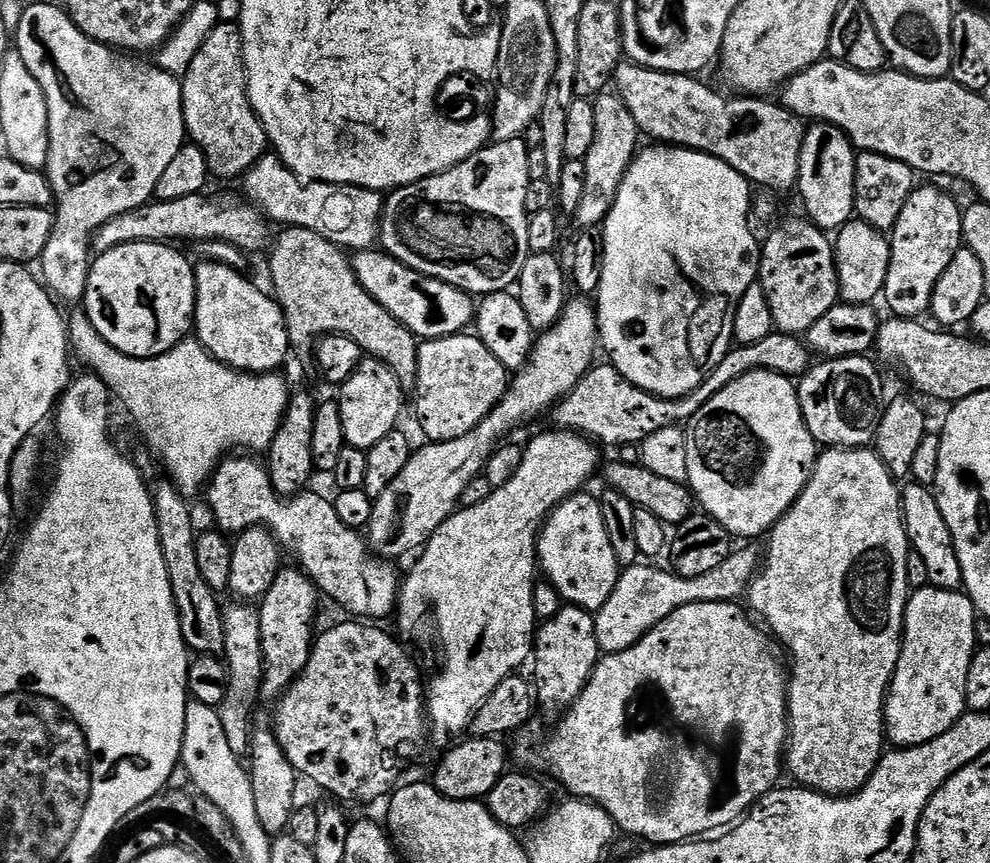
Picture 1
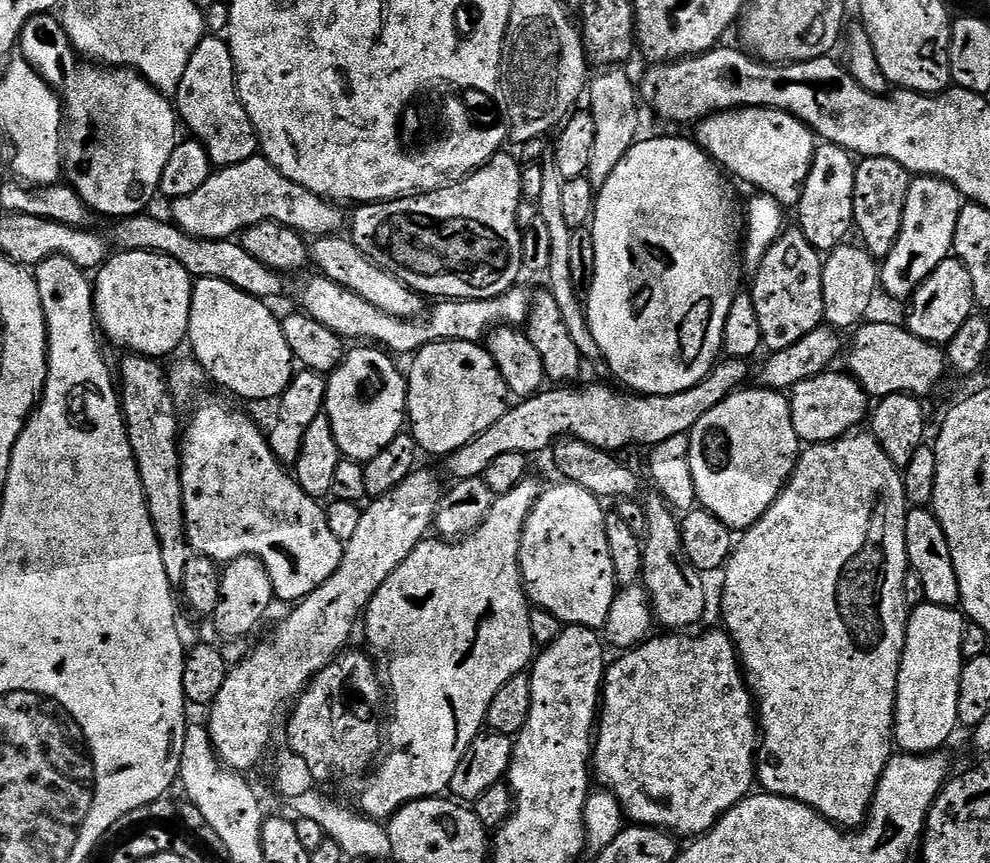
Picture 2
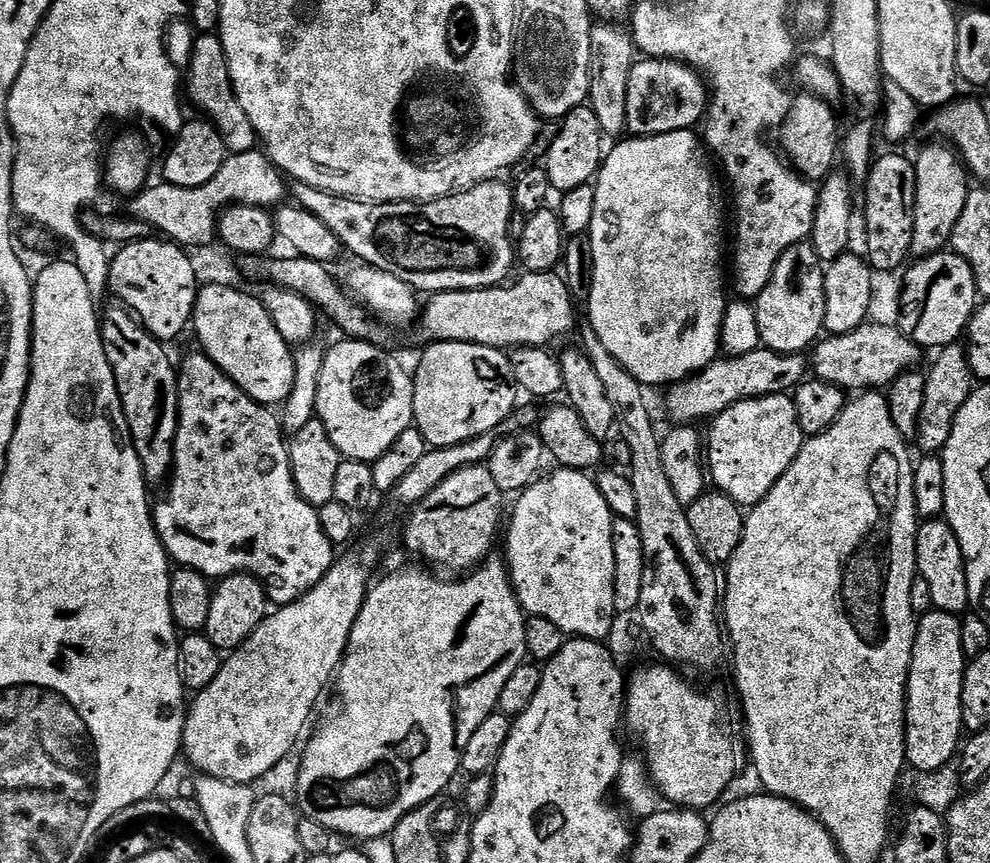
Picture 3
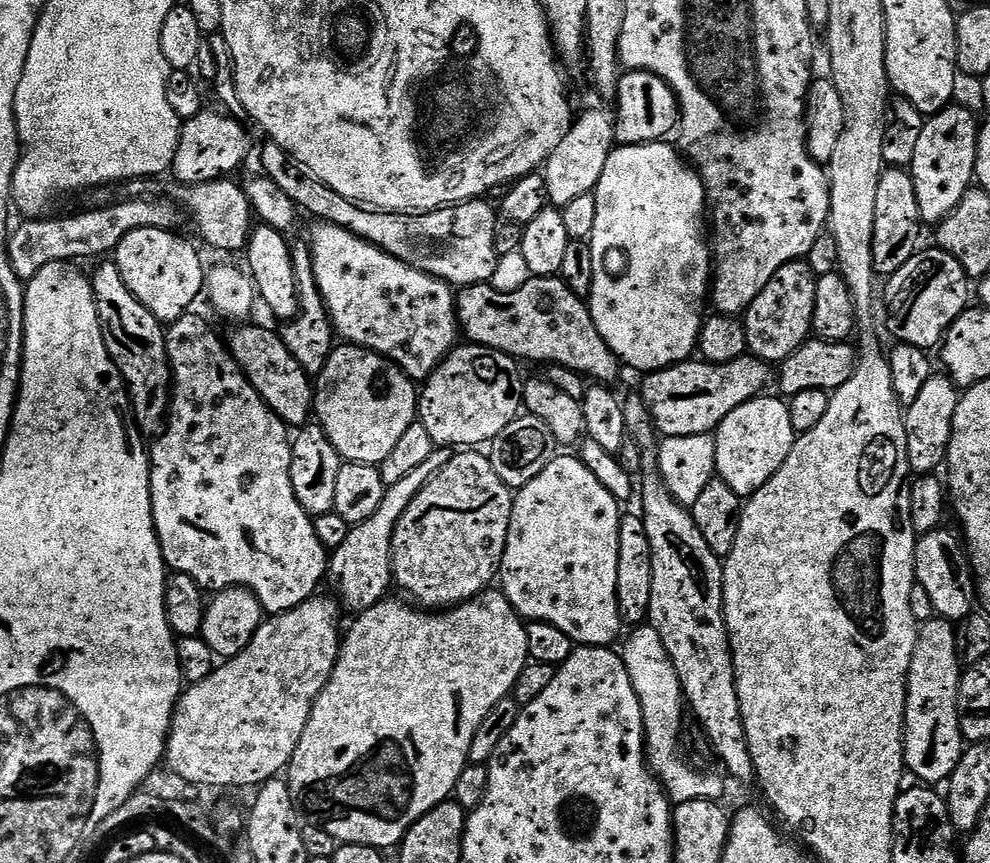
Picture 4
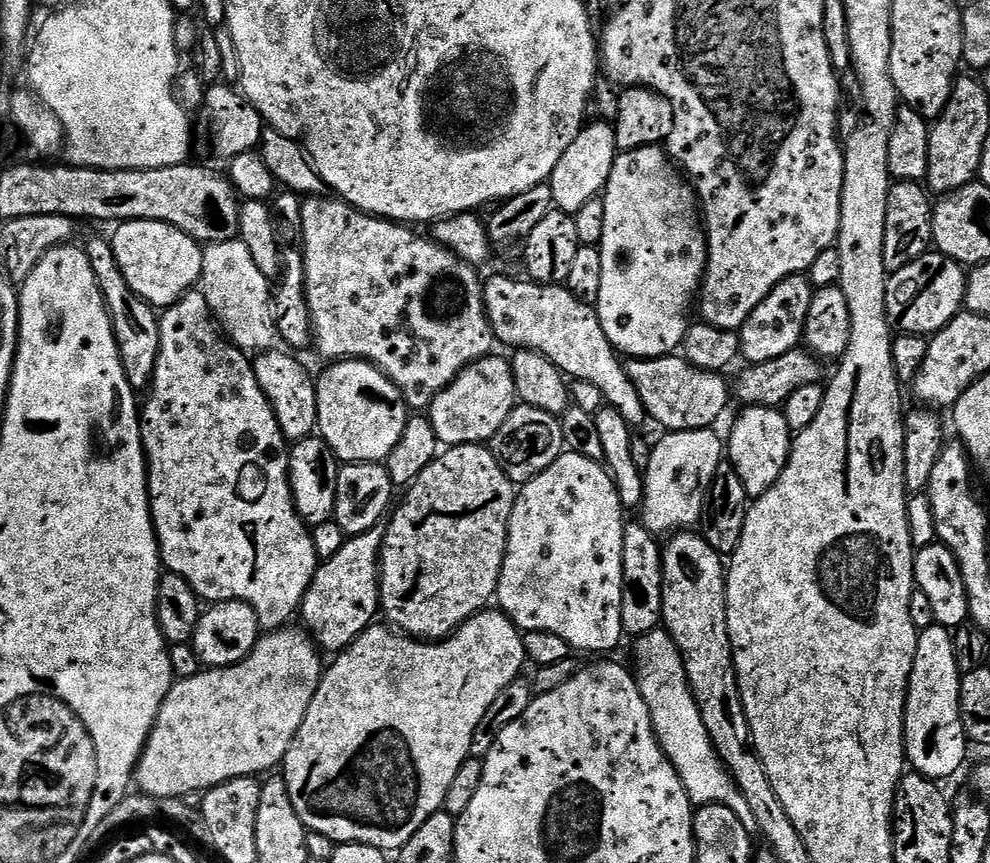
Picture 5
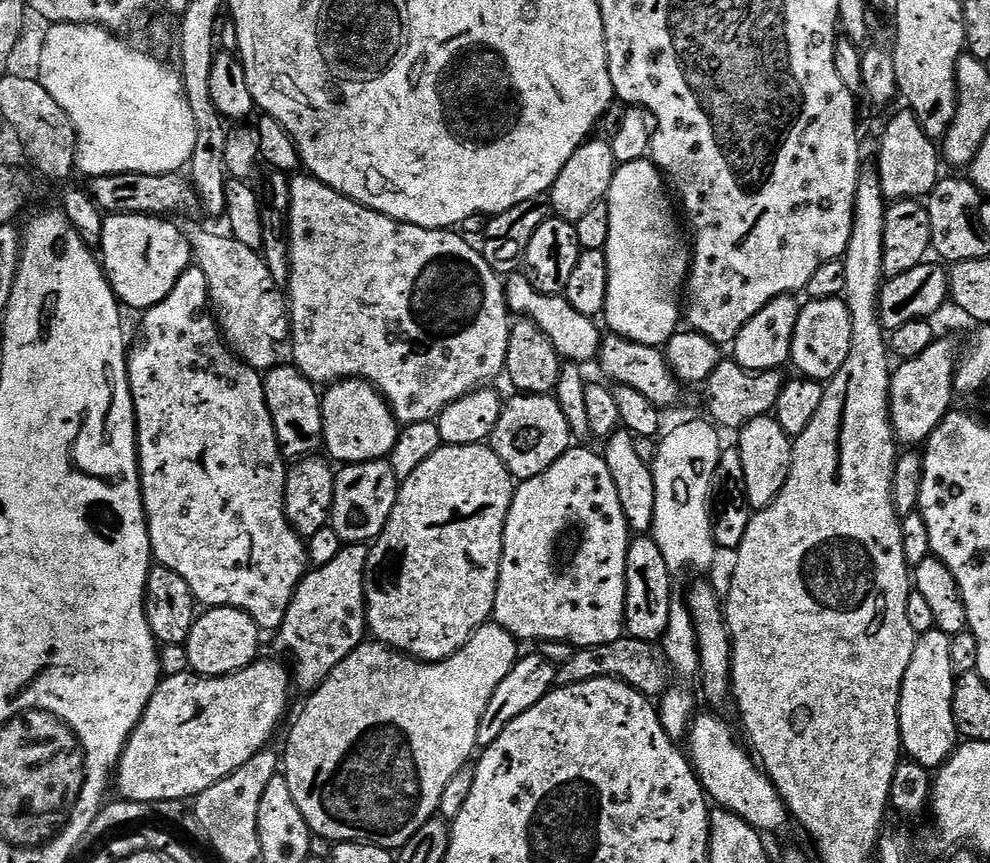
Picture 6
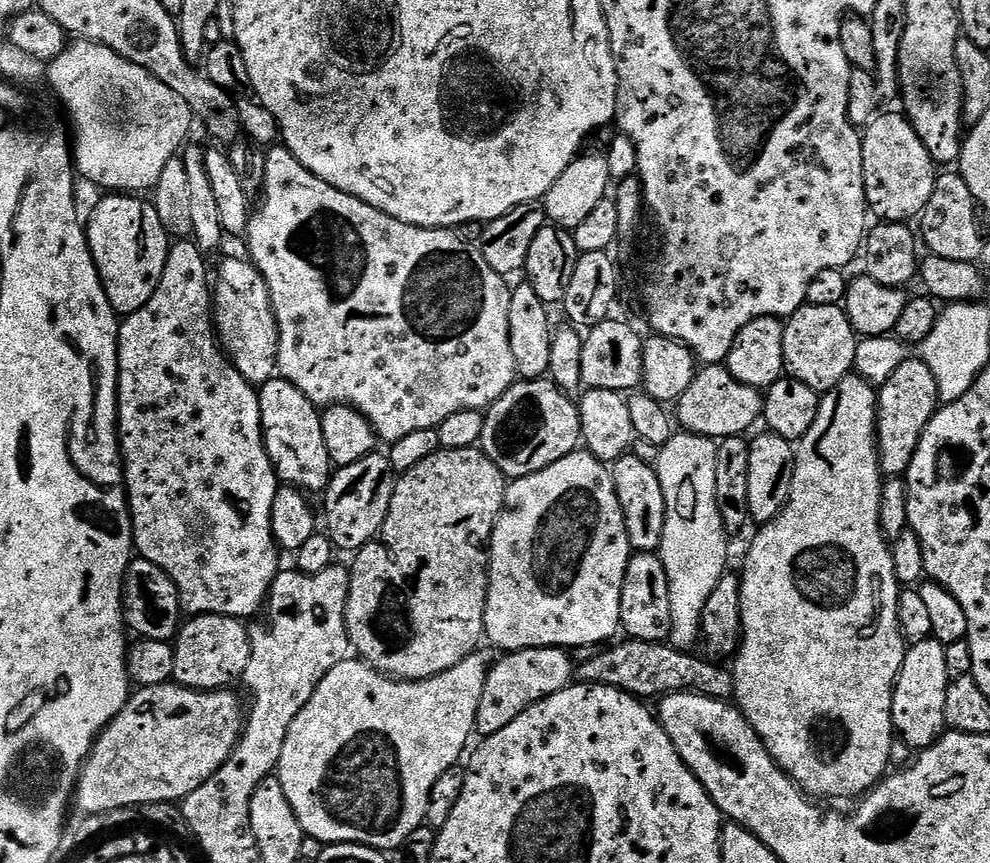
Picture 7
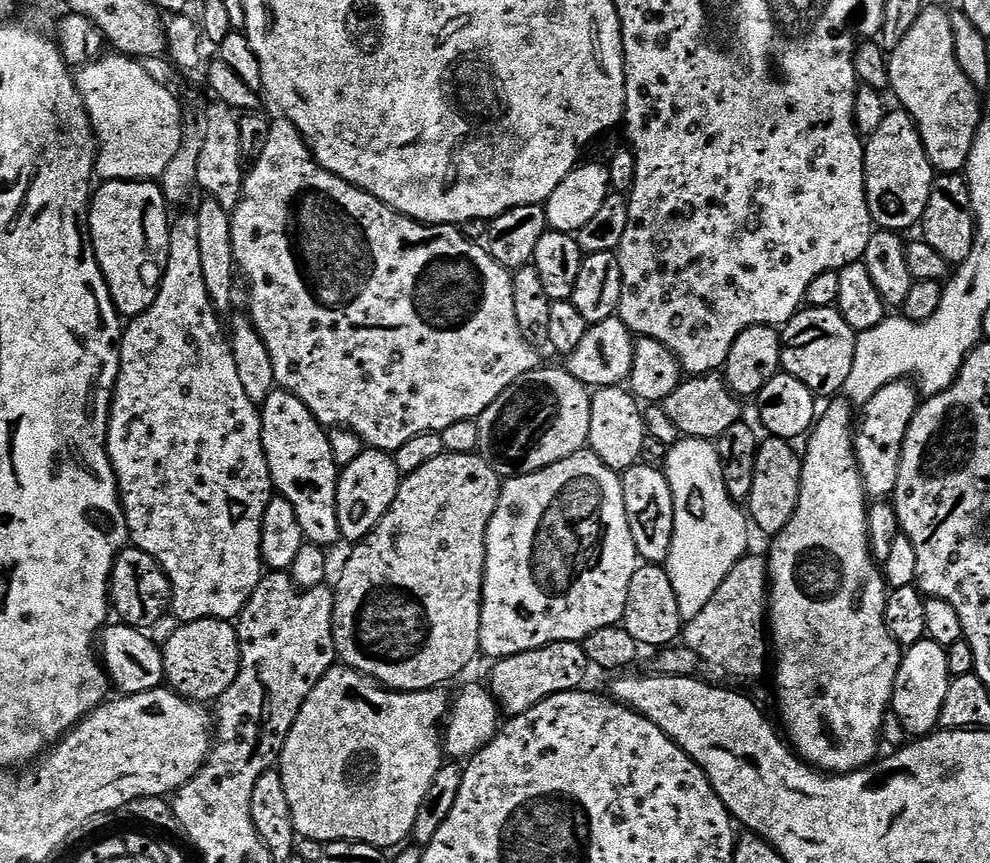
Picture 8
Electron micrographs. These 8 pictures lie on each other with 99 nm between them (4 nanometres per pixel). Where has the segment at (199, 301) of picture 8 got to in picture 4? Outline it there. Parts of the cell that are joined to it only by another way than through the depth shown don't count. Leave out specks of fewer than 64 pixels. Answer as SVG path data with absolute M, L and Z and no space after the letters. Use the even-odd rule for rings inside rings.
M190 310L182 318L171 321L167 325L166 335L168 359L171 361L173 408L167 413L166 423L151 445L152 472L148 474L150 494L152 495L152 526L158 534L158 542L164 555L165 565L172 572L181 572L194 578L194 582L198 582L201 590L212 588L211 591L217 593L233 586L247 588L258 598L261 609L268 614L285 612L312 599L317 595L319 588L316 587L319 586L320 579L322 581L325 579L330 556L322 546L322 542L318 542L318 534L314 534L313 517L309 516L306 509L300 505L292 489L290 482L292 442L289 425L274 415L266 401L258 394L258 390L254 390L254 386L240 369L239 362L232 357L231 347L225 341L224 344L220 341L219 334L212 329L212 324L206 317L199 316L196 310Z

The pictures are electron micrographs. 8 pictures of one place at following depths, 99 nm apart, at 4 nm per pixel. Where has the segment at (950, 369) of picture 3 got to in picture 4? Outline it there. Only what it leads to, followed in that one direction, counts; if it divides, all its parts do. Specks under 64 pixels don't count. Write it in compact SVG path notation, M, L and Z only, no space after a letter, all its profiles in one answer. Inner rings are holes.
M934 374L922 386L918 398L906 405L904 412L904 429L906 430L906 446L908 447L908 466L916 474L932 474L936 467L943 465L948 459L948 443L952 437L954 414L958 410L962 392L956 387L951 376Z

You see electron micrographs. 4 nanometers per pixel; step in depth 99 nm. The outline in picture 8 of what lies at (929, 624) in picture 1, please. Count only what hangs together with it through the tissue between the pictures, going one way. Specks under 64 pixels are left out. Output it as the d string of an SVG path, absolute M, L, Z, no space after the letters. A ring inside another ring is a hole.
M925 638L907 648L900 657L890 710L898 716L909 737L923 738L937 731L950 679L947 656L947 647Z

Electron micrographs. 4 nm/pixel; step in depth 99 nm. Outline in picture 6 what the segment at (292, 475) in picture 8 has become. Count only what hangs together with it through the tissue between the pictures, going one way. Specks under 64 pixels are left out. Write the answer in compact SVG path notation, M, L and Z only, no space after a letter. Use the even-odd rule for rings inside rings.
M295 366L287 367L267 369L264 376L264 401L274 422L276 440L280 443L281 453L288 458L303 458L313 455L321 447L324 438L320 409L321 393L317 385L307 380Z

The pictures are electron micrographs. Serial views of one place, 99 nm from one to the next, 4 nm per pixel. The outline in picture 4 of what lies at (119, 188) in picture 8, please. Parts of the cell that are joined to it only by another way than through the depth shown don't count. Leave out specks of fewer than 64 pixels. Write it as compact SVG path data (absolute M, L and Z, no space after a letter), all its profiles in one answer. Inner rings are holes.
M143 228L134 230L122 238L122 242L116 247L114 261L118 270L121 271L122 280L133 292L134 298L138 300L161 322L171 322L182 318L193 307L196 299L201 299L206 288L206 264L200 261L200 256L196 253L196 248L188 240L183 240L180 236L175 236L175 231L167 228Z

